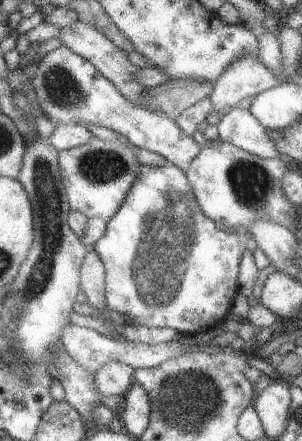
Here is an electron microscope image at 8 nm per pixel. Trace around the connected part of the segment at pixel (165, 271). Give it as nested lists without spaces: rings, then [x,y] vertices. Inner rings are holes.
[[[165,163],[161,166],[140,165],[140,173],[136,177],[136,181],[132,183],[124,203],[120,205],[120,209],[110,217],[107,222],[107,228],[104,235],[93,245],[94,251],[100,255],[102,265],[105,271],[104,279],[104,303],[106,303],[107,311],[116,311],[116,313],[124,313],[126,319],[130,319],[134,325],[138,327],[148,327],[148,329],[176,329],[182,335],[198,334],[204,327],[218,326],[225,321],[234,302],[234,297],[240,291],[239,289],[239,267],[240,257],[244,251],[244,240],[242,234],[234,230],[218,228],[217,225],[207,215],[204,215],[200,205],[196,203],[188,179],[186,179],[185,170],[178,169],[172,163]]]

